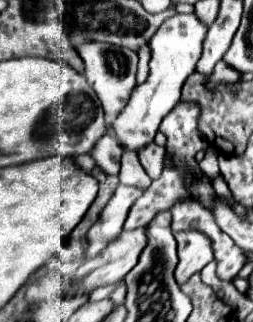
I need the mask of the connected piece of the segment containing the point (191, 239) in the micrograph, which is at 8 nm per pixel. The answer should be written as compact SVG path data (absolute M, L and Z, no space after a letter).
M198 230L176 232L174 238L178 242L178 266L174 270L174 278L178 284L184 284L192 274L200 272L212 260L212 248L210 240Z

